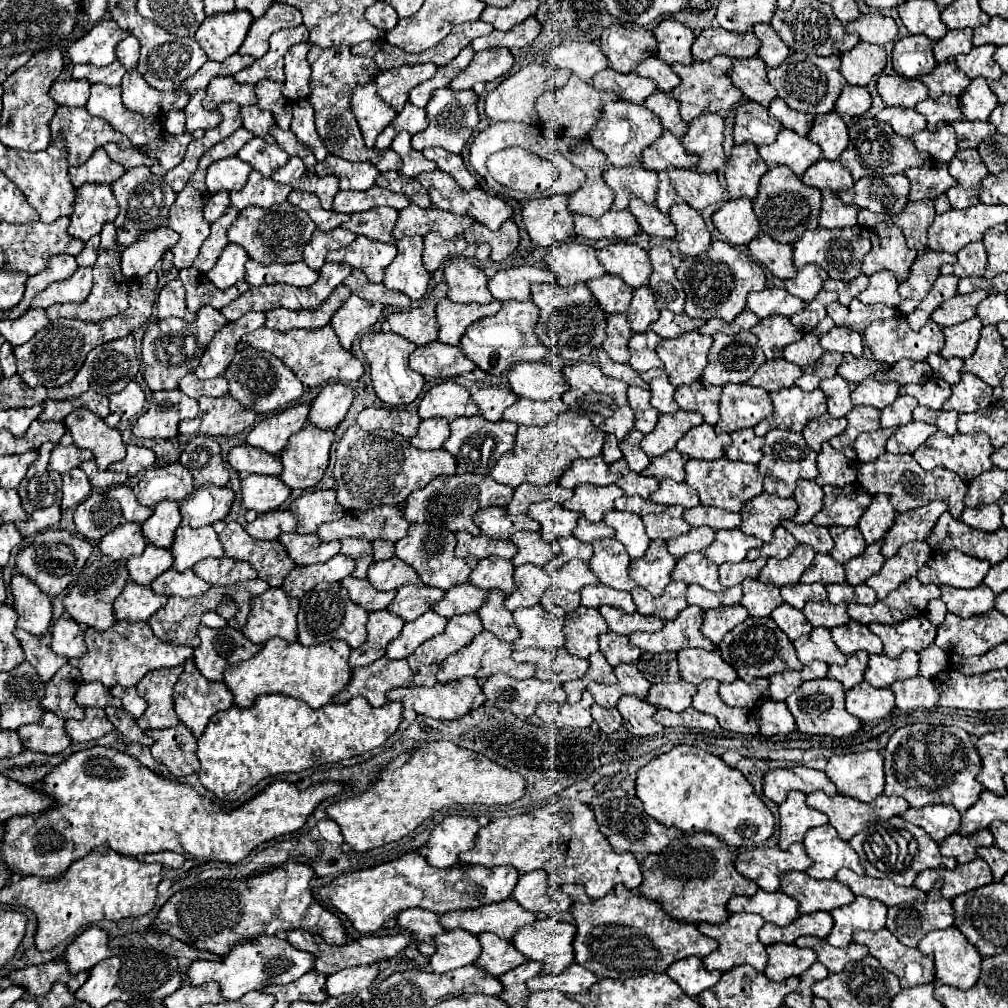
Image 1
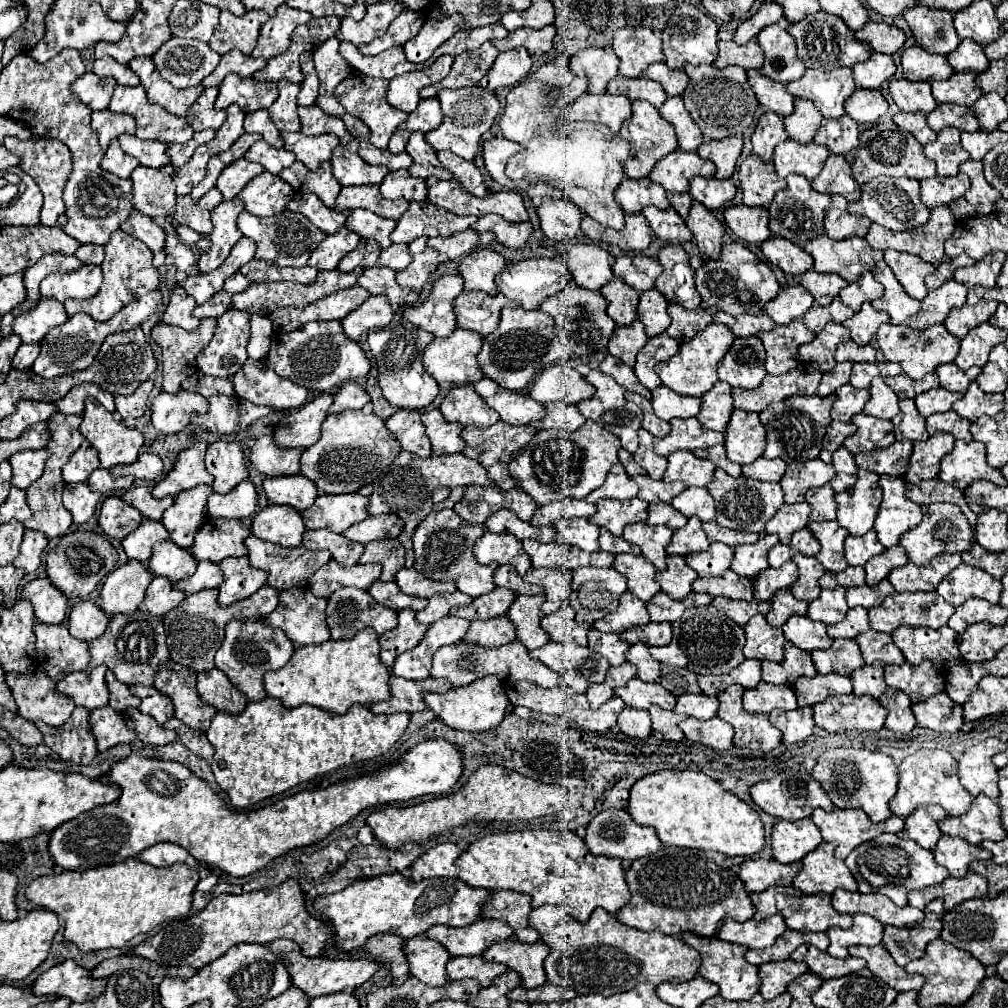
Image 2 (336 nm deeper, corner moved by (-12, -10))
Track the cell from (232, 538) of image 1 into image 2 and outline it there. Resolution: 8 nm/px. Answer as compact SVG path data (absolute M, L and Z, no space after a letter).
M254 535L246 537L244 545L248 547L248 559L250 563L256 567L256 569L262 569L268 573L268 585L278 589L278 591L284 591L284 589L294 589L294 587L306 587L308 583L308 577L312 573L316 573L322 565L328 563L330 559L330 553L328 551L310 551L310 549L304 549L304 545L300 547L294 547L294 549L286 549L286 547L278 547L278 545L272 545L272 543L266 543Z

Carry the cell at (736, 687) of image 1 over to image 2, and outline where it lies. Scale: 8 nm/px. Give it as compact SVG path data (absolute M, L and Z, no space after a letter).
M760 681L758 687L744 693L742 709L750 715L768 715L772 709L796 709L796 695L788 685L770 685Z

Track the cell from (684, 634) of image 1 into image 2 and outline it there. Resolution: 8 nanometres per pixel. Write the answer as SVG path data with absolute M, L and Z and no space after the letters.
M692 607L686 609L680 621L672 623L674 637L672 643L666 647L650 647L650 655L666 665L676 667L688 667L696 675L722 675L730 673L734 667L738 667L744 661L742 647L744 647L744 629L736 625L730 617L708 607Z

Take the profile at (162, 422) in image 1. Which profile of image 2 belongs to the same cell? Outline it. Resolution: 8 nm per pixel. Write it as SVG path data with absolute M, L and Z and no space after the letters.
M180 391L176 395L160 393L152 399L152 425L168 435L180 433L186 425L190 425L190 417L194 413L204 415L208 411L208 399L198 393Z

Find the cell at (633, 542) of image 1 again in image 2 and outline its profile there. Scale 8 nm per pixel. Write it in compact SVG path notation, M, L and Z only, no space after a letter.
M634 523L624 527L626 541L638 545L642 549L642 555L658 569L666 569L666 545L672 537L672 529L664 525L648 525L648 523Z

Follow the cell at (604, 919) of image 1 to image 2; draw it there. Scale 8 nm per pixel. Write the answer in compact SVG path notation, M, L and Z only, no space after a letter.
M542 905L532 909L530 925L540 931L542 941L550 947L550 955L544 963L548 981L570 987L580 995L614 995L630 991L638 983L652 983L658 987L664 981L688 981L698 975L700 953L696 949L672 935L628 927L606 909L596 909L586 923L578 923L572 917L558 921L556 915L550 915L548 919L546 905Z

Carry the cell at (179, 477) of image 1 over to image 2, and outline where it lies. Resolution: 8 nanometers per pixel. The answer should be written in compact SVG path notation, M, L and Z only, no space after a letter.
M198 443L178 455L174 469L152 489L154 499L162 499L166 495L176 497L184 489L192 489L202 483L212 483L212 475L204 469L204 453L206 445Z

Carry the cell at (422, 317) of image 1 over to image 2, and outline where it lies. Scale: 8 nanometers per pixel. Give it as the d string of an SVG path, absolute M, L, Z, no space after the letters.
M444 275L434 283L430 297L422 305L408 307L402 315L408 323L432 333L438 339L450 337L456 329L452 305L462 289L464 287L460 275Z

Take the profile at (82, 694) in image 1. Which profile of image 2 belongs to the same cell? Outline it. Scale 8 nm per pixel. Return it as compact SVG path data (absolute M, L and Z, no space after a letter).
M106 673L106 683L110 689L110 707L118 713L124 713L126 709L136 709L140 705L140 699L130 693L128 685L120 685L112 673Z

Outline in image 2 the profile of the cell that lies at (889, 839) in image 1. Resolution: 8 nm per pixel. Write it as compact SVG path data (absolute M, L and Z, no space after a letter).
M882 833L876 839L870 839L862 845L858 845L848 857L846 865L850 867L854 879L858 881L860 893L882 893L890 897L896 905L906 907L908 905L908 893L912 889L924 889L936 883L942 883L950 877L950 873L934 861L934 853L928 849L922 849L916 841L900 839L892 833Z

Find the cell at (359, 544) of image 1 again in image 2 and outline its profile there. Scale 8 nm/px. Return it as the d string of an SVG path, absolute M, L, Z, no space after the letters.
M382 539L364 545L360 563L380 563L382 581L394 581L394 575L404 567L404 547L398 539Z

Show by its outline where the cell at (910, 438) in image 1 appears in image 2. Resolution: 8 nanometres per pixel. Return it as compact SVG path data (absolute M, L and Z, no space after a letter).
M936 433L926 441L916 441L906 471L906 481L916 483L922 479L934 479L938 475L940 459L952 451L954 437L950 433Z

